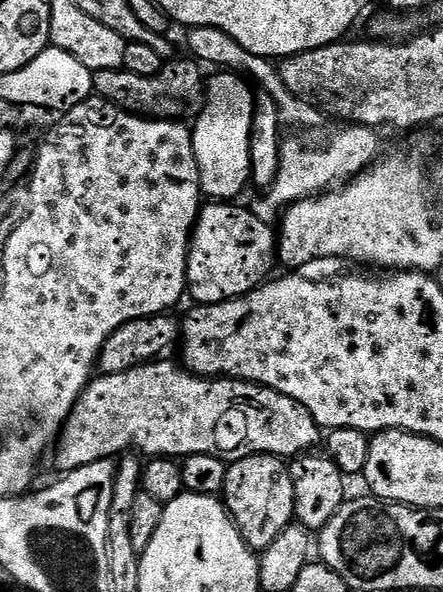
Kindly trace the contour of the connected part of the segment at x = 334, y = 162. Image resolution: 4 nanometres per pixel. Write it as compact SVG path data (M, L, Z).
M195 26L195 27L192 27L192 29L190 29L188 31L188 34L189 34L189 50L191 53L194 54L194 55L190 54L190 55L192 55L192 57L194 59L196 59L196 61L198 63L204 64L206 67L208 67L207 65L217 66L217 67L213 67L213 68L220 68L222 71L225 71L225 72L240 72L242 75L250 74L250 76L253 77L254 80L258 82L258 84L259 84L258 87L260 87L260 89L262 91L265 91L271 97L274 98L274 102L278 106L278 116L279 116L279 120L281 121L282 127L284 127L284 129L286 131L294 130L294 132L297 133L297 134L291 135L290 138L288 135L288 137L286 137L284 139L284 141L282 141L281 160L279 162L278 175L275 178L274 182L271 183L269 188L267 189L267 192L268 192L267 195L269 195L269 200L273 205L281 206L280 208L285 208L285 207L288 207L292 203L302 202L307 197L326 193L326 191L328 191L330 188L337 188L337 187L340 187L344 183L352 182L353 179L357 177L357 175L361 174L365 170L368 170L369 167L372 166L373 163L376 162L378 158L382 157L383 150L381 150L381 138L379 135L377 135L380 133L378 133L378 131L376 129L374 129L374 127L372 127L372 126L354 126L352 124L345 124L345 125L342 125L340 128L337 128L337 129L341 129L341 130L333 130L330 132L330 134L323 135L322 138L313 138L310 140L310 142L308 142L308 140L305 139L304 136L301 134L307 133L308 130L319 129L321 126L321 121L323 121L322 115L320 113L318 113L318 111L316 109L314 109L314 107L308 106L306 102L304 102L303 100L299 100L291 92L287 92L287 88L285 87L285 85L283 84L283 80L281 79L280 69L278 69L278 67L276 65L274 65L274 63L272 61L270 61L270 59L260 58L259 56L255 56L254 54L252 54L251 52L247 52L247 48L243 48L243 44L239 44L239 40L235 40L231 36L227 36L227 32L223 32L219 28L211 28L210 26Z

